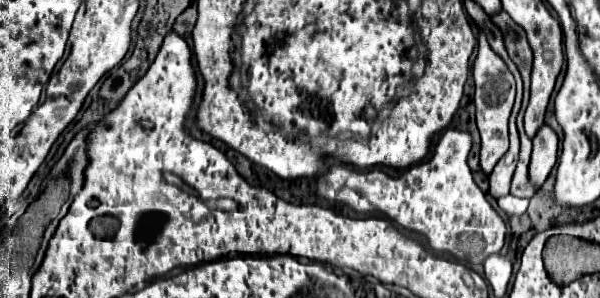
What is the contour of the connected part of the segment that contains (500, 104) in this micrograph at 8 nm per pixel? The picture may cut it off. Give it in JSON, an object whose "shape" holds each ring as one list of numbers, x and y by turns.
{"shape":[[479,33,479,53,473,63,473,77,475,77,475,119,477,129,481,135,481,169,485,175,493,171,501,155,509,149,509,133,507,133,507,121,509,113,513,109,515,101,515,79,503,59,489,47,483,33]]}

